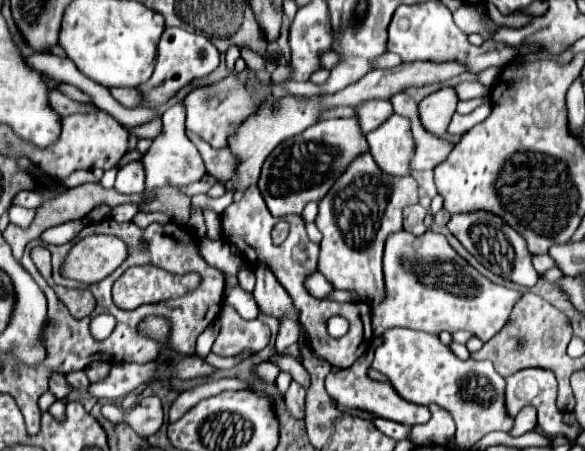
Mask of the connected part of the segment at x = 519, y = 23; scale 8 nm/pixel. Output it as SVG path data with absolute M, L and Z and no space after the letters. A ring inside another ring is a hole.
M486 2L484 6L488 8L488 16L490 16L496 24L502 24L502 26L508 26L508 28L522 28L522 26L526 26L526 24L532 20L530 16L520 14L520 12L514 12L514 14L510 14L510 16L504 16L504 14L500 14L498 8L496 8L494 4L490 4L490 2Z

